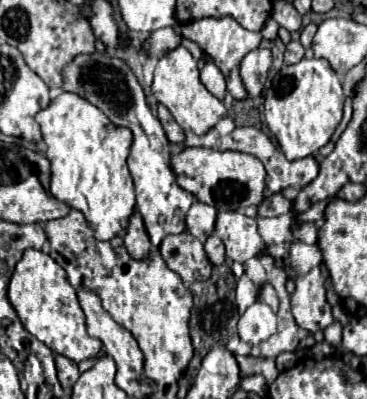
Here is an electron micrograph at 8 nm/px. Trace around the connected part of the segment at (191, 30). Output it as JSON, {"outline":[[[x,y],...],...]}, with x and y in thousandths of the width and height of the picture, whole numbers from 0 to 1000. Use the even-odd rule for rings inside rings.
{"outline":[[[616,40],[616,45],[545,45],[534,55],[518,55],[507,65],[496,65],[496,90],[534,105],[561,135],[572,135],[583,145],[583,160],[605,175],[605,185],[616,190],[616,206],[621,206],[621,231],[643,246],[643,251],[670,251],[676,246],[676,231],[665,221],[665,206],[654,195],[654,155],[659,145],[698,125],[714,105],[714,90],[708,80],[681,80],[681,75],[665,75],[638,45]]]}

